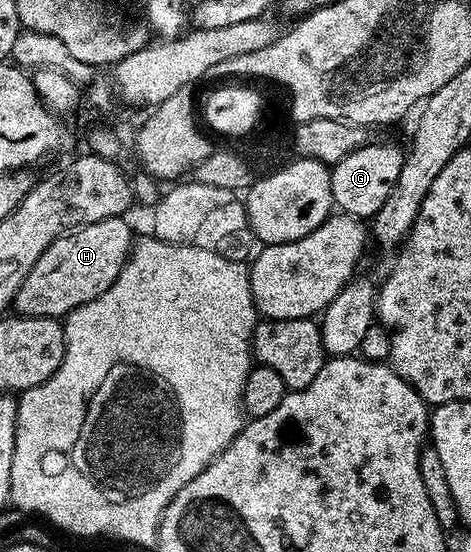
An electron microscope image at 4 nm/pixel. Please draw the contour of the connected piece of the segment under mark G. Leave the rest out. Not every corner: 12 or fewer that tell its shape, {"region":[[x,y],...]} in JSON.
{"region":[[366,143],[331,169],[340,214],[370,219],[389,199],[405,153]]}

